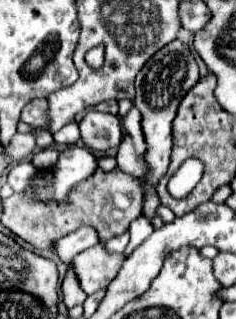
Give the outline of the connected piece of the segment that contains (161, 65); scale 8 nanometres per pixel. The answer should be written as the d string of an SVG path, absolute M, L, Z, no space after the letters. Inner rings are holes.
M174 40L160 48L158 54L154 54L138 72L136 76L136 98L134 106L142 114L142 128L148 144L146 162L150 168L150 182L158 184L162 174L166 172L170 164L170 150L172 150L172 120L176 116L178 104L184 98L184 90L188 92L198 82L198 64L194 54L188 46L184 46L180 40Z

